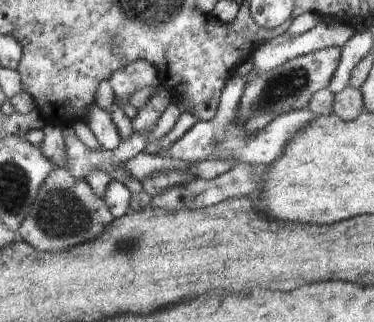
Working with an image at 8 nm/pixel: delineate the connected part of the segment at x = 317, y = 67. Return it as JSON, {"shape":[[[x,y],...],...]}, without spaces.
{"shape":[[[340,47],[323,48],[318,52],[298,56],[264,74],[254,74],[252,70],[246,77],[246,85],[241,92],[236,122],[244,126],[254,114],[270,112],[277,117],[290,111],[307,109],[312,95],[330,84],[332,75],[340,62],[340,54],[342,54]]]}

